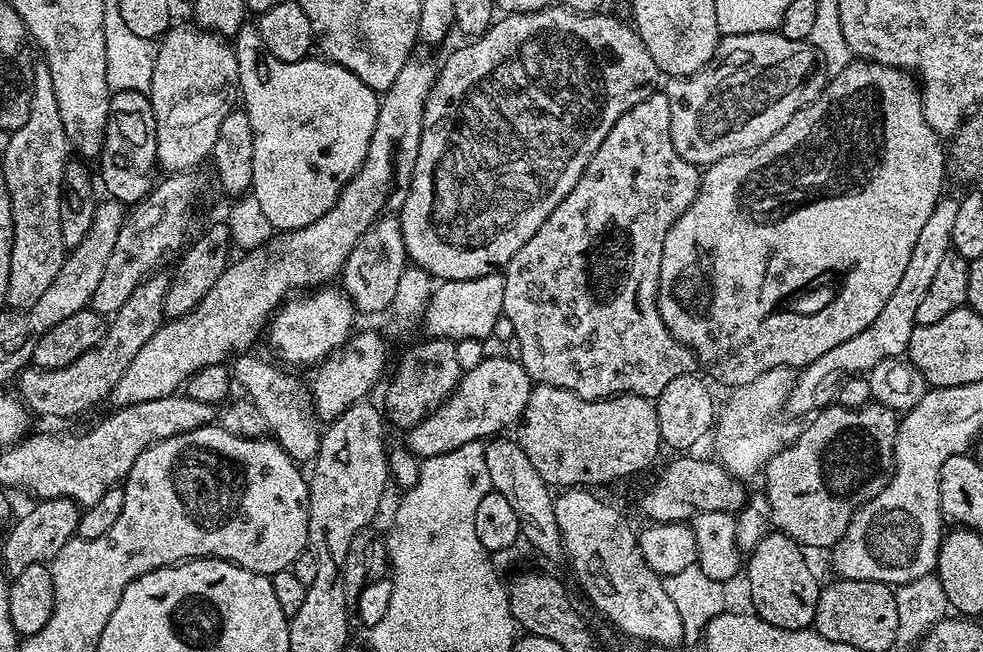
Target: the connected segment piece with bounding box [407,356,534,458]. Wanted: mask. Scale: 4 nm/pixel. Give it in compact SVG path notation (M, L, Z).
M492 356L489 360L480 360L472 369L465 371L460 378L460 384L448 401L437 408L431 416L421 420L418 424L411 425L407 443L411 451L417 457L427 458L437 456L443 452L449 452L455 448L461 448L463 444L476 444L495 437L503 428L508 428L517 423L523 417L524 407L528 405L528 399L532 397L534 381L528 376L528 371L520 365L519 359L507 360L504 356Z

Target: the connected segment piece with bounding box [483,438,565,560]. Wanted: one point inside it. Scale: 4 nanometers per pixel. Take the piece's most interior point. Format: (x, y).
(512, 473)

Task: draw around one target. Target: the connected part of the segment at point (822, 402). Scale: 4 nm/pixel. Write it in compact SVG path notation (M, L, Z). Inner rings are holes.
M947 196L937 201L935 210L931 212L926 225L918 236L911 258L904 265L902 278L898 286L879 311L878 317L858 334L839 343L832 350L826 351L812 363L805 365L790 382L790 391L786 394L786 401L777 411L780 419L807 417L817 410L827 407L830 403L829 392L839 387L844 380L866 374L870 369L888 357L901 357L908 349L910 334L916 327L915 318L922 295L929 289L945 257L951 251L954 221L957 218L959 201Z

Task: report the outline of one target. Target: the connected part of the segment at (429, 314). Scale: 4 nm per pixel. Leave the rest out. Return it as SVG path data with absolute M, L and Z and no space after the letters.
M500 274L479 276L473 280L446 280L433 291L428 307L422 313L429 337L453 342L484 340L502 320L504 311L504 277Z

